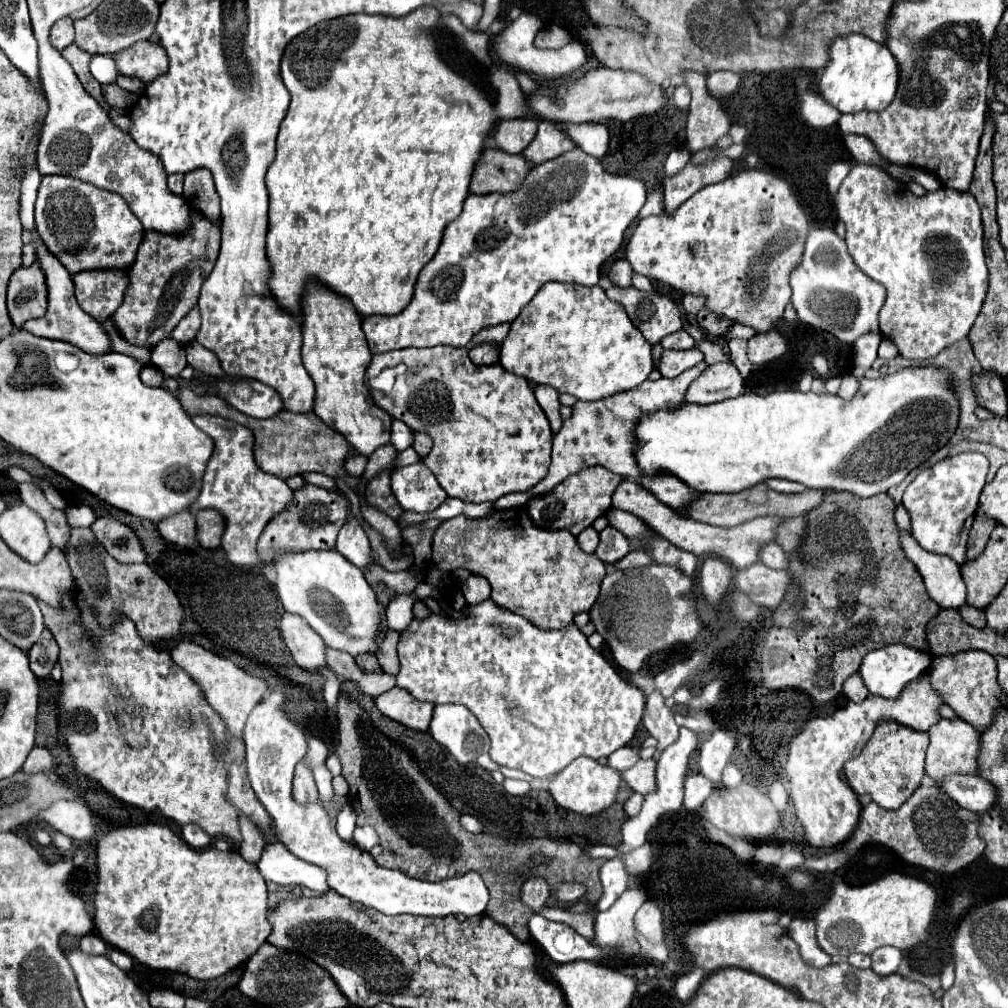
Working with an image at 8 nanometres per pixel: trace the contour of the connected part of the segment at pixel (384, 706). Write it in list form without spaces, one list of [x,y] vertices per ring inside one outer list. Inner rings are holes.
[[[399,686],[377,696],[375,704],[381,710],[381,714],[415,730],[429,730],[429,722],[433,718],[435,708],[433,702],[421,702],[413,698],[409,690],[403,690]]]

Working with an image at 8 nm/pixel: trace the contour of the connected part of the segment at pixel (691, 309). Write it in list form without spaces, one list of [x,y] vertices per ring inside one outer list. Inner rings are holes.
[[[689,294],[689,296],[683,296],[681,306],[683,306],[683,310],[685,310],[689,316],[695,316],[695,314],[697,314],[697,312],[699,312],[699,310],[705,306],[705,298]]]

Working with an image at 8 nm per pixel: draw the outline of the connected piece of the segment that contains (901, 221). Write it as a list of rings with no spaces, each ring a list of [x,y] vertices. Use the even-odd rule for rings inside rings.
[[[853,164],[837,192],[837,214],[845,222],[845,242],[855,264],[875,282],[887,288],[887,300],[879,312],[881,334],[893,340],[899,354],[925,360],[945,346],[965,338],[981,310],[987,292],[987,264],[983,252],[981,210],[973,196],[953,188],[939,188],[925,196],[913,196],[907,186],[875,166]]]

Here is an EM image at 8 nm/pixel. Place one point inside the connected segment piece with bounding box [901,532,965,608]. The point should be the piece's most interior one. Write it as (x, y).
(942, 577)

